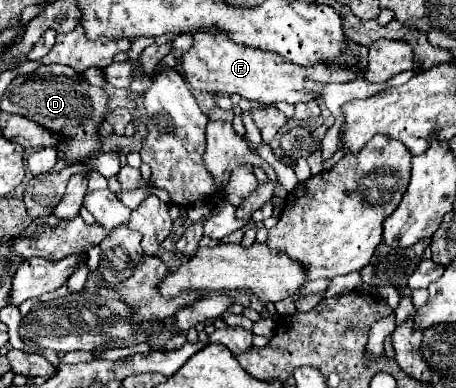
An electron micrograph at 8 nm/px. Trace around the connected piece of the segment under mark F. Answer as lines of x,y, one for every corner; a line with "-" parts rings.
210,28
204,32
192,32
194,38
192,46
182,52
180,64
182,74
188,78
188,84
200,92
226,92
226,94
240,94
246,100
256,100
262,104
274,104
286,100
288,104
316,100
316,96
304,92
304,78
312,78
318,82
348,82
354,80
356,68
340,68
328,64
314,64
314,66
298,66
276,52
250,48
246,44
234,42
226,30

